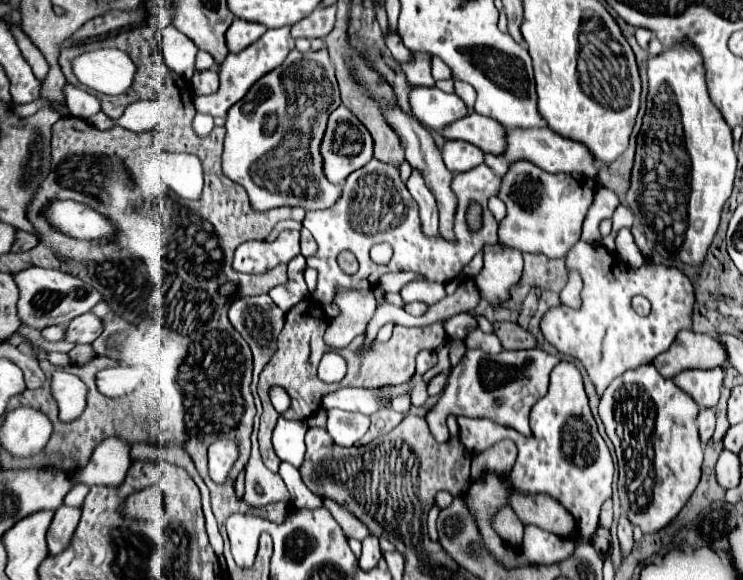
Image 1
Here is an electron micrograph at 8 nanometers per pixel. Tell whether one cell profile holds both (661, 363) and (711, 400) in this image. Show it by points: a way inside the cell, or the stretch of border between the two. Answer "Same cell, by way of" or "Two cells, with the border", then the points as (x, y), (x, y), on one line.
Two cells, with the border (673, 379), (684, 370), (698, 368), (712, 369), (713, 367), (726, 366)

